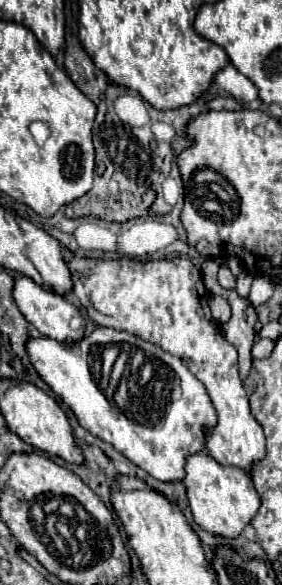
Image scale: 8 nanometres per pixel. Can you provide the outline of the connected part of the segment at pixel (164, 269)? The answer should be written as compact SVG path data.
M73 257L69 269L73 275L73 293L97 325L127 331L157 343L189 367L205 385L219 415L213 435L207 435L209 455L217 463L225 463L225 467L241 467L245 473L251 473L255 463L265 457L265 435L261 425L251 417L247 391L239 379L237 351L227 343L221 327L209 313L209 293L199 269L183 257L143 263L135 259Z

